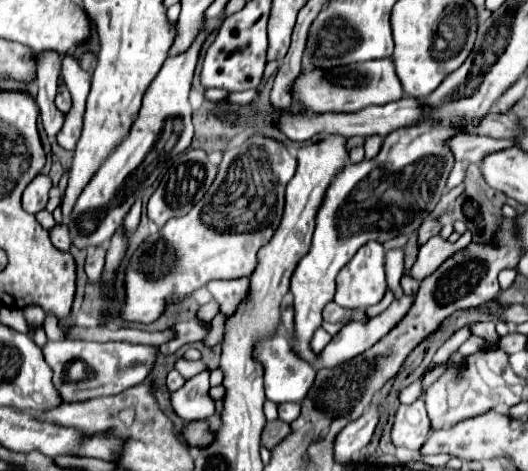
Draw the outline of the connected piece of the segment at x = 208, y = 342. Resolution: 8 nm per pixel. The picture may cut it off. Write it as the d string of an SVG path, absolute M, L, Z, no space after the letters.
M217 314L213 321L211 322L211 331L206 338L203 339L203 343L208 347L213 347L214 345L222 341L224 328L225 328L225 317L223 314Z

